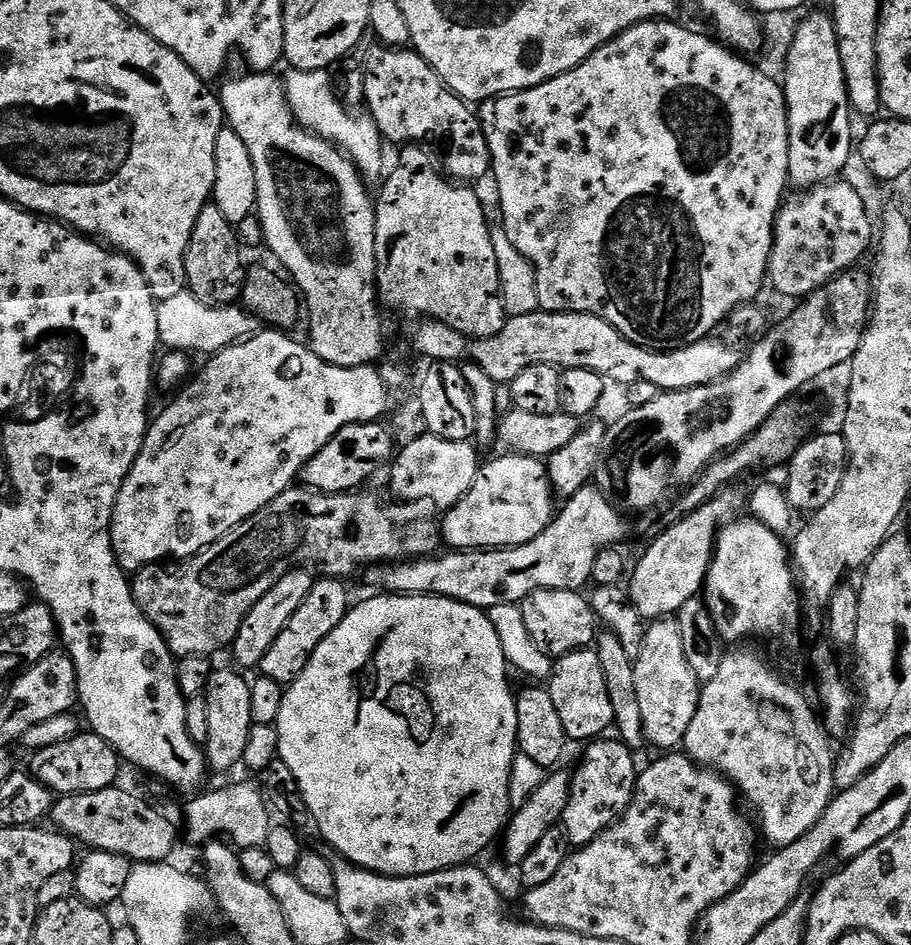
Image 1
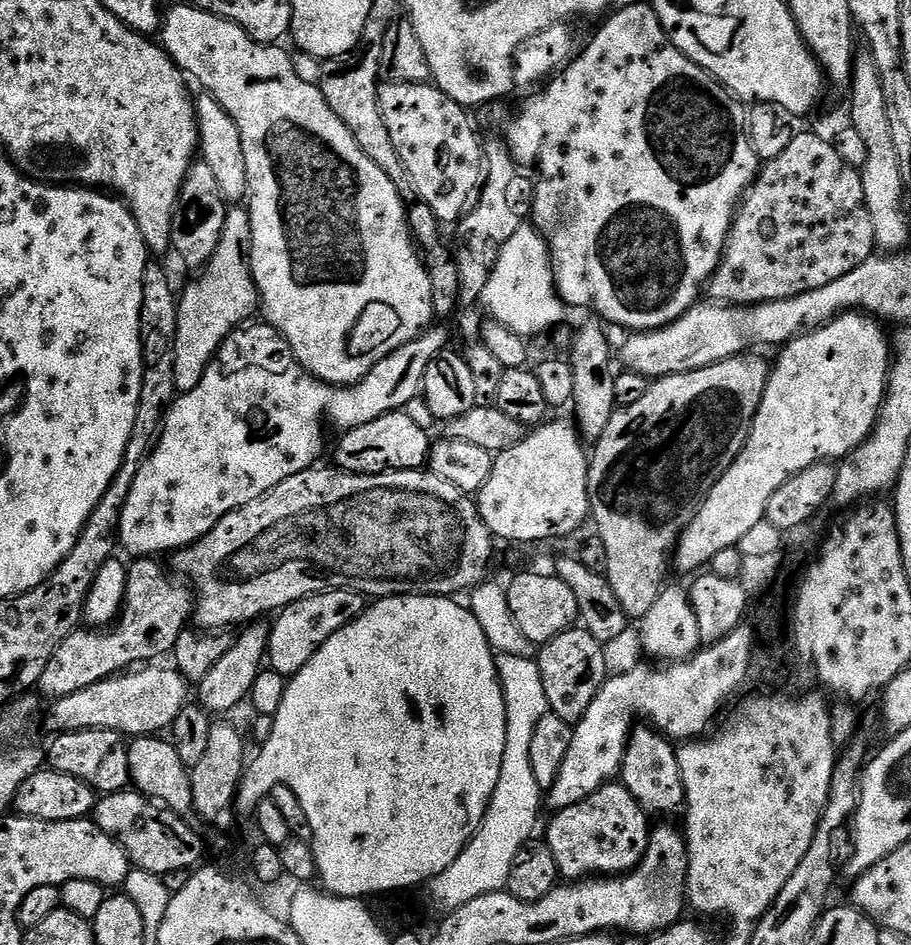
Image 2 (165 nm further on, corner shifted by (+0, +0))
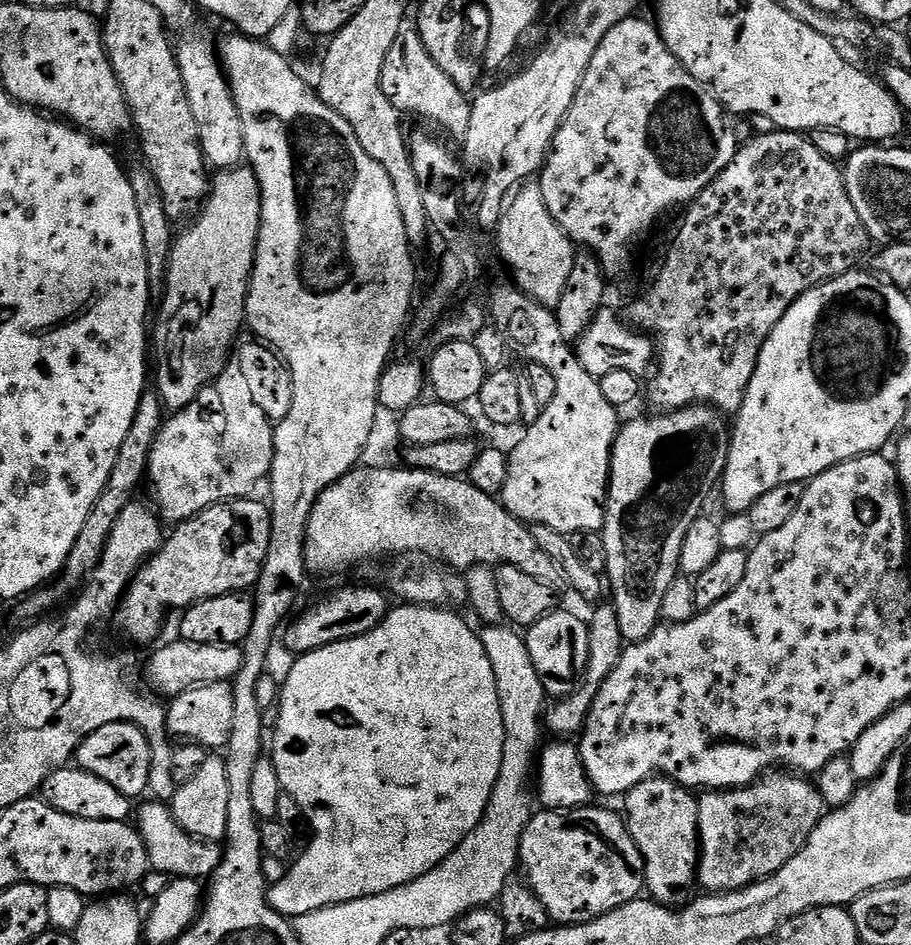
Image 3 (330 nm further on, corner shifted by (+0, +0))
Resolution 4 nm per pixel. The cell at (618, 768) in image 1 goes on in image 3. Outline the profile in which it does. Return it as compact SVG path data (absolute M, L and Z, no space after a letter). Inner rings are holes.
M596 807L537 811L520 835L518 864L522 872L524 868L523 879L534 890L542 906L546 906L546 914L553 925L585 924L597 920L626 906L645 891L644 859L638 846L634 846L634 838L630 838L623 815L619 811Z

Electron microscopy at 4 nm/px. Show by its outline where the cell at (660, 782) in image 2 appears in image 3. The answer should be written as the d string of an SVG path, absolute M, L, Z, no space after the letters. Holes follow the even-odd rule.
M661 774L638 782L638 786L623 797L622 803L622 815L630 830L630 838L634 838L634 846L638 846L644 859L647 895L667 908L679 909L689 903L692 887L695 889L698 884L700 866L700 801L693 789L684 788L677 780Z

